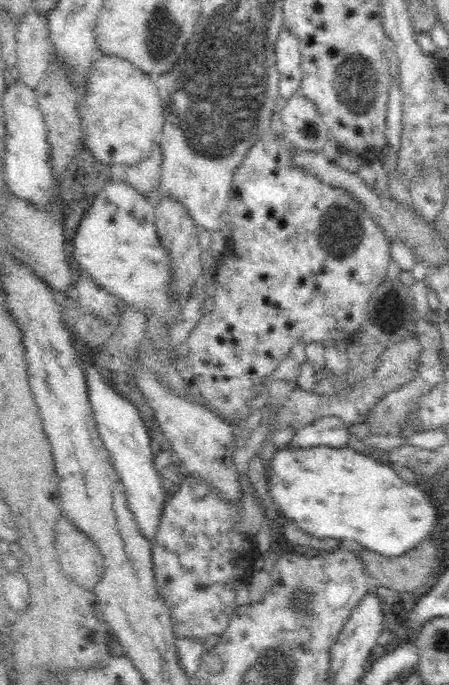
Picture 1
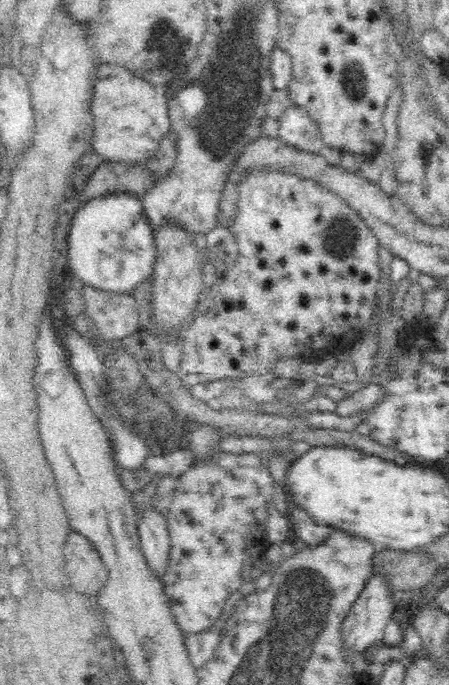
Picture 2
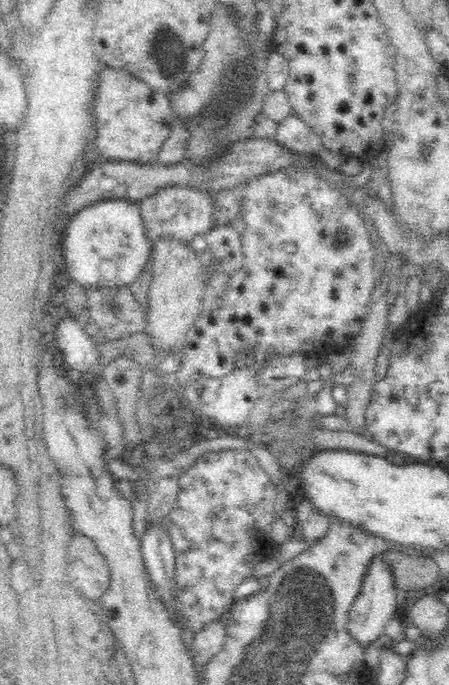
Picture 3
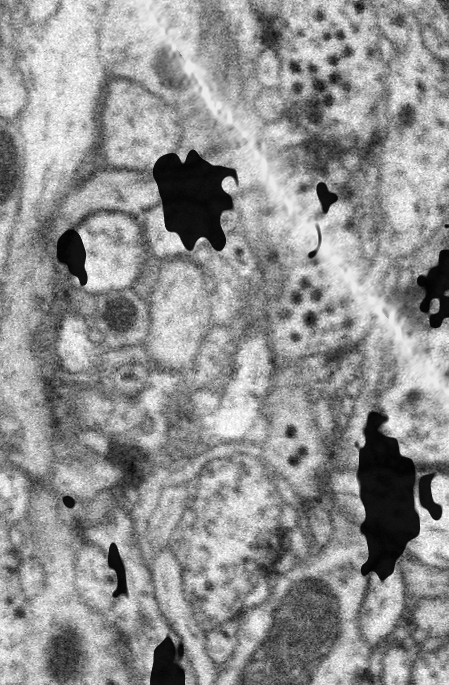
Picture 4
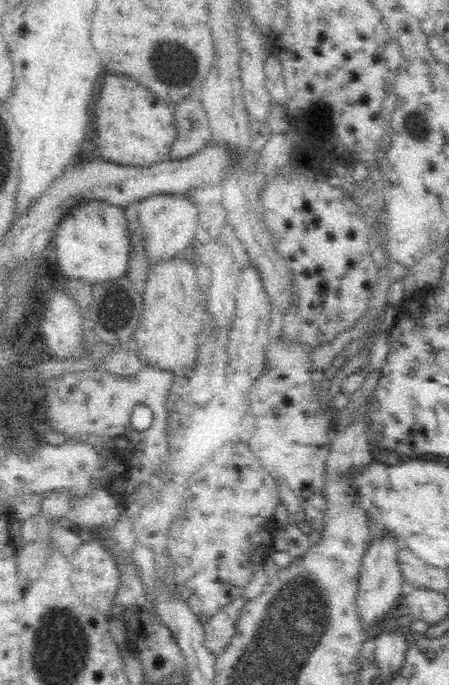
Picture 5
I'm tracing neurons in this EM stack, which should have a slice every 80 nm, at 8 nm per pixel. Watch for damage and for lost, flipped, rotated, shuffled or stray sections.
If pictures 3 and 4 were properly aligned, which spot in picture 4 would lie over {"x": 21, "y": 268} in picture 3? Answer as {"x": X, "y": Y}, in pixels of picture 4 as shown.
{"x": 27, "y": 276}

